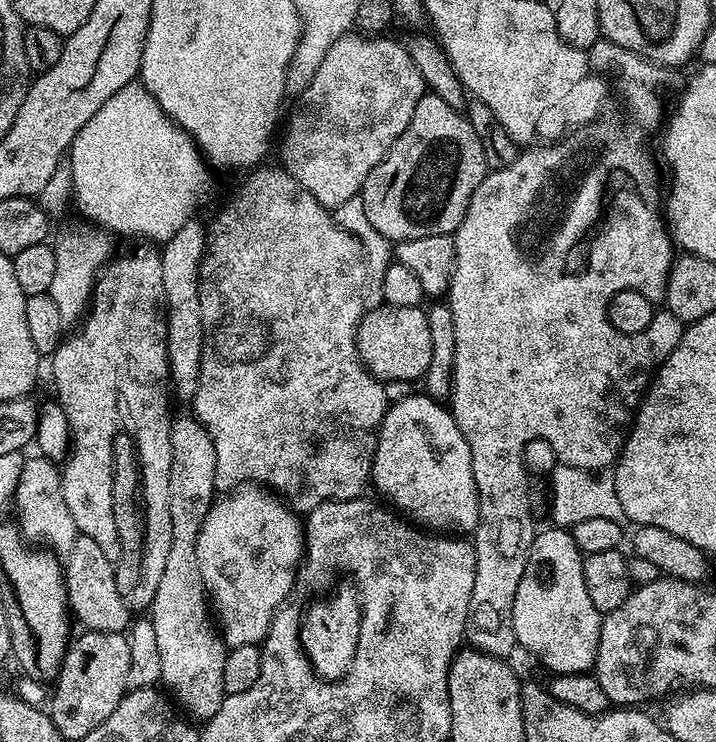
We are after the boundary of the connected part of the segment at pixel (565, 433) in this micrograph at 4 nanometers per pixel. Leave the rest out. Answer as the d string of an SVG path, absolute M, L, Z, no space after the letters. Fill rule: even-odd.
M593 122L577 127L571 134L555 142L529 147L521 151L510 166L489 171L478 186L478 190L474 190L464 221L458 225L454 233L456 265L452 271L452 285L446 293L446 303L453 312L455 337L450 411L466 442L469 443L474 482L477 484L477 498L480 499L480 517L474 531L476 550L474 594L470 594L466 640L471 647L477 648L480 652L501 658L511 657L511 652L517 651L518 648L512 621L514 594L518 594L518 582L522 582L522 570L526 570L526 558L530 554L530 546L538 531L537 525L532 525L532 508L528 505L530 476L524 466L524 448L532 440L545 440L550 442L550 446L554 446L558 454L564 455L565 452L566 455L572 456L575 452L584 452L582 464L587 469L604 470L615 465L652 377L660 365L666 362L674 346L678 346L685 330L685 325L681 324L679 318L671 314L653 315L650 326L646 326L642 334L627 336L614 330L614 326L610 326L607 307L610 298L618 294L618 290L627 288L638 290L638 294L642 294L647 300L663 301L668 271L671 270L674 259L674 241L663 223L656 224L656 216L652 213L651 206L644 201L643 194L636 189L636 184L632 181L632 176L648 176L652 172L652 160L648 157L647 150L640 145L639 134L615 132L610 125L600 123Z

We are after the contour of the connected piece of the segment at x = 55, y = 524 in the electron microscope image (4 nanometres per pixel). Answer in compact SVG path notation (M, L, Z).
M39 454L29 455L22 466L22 474L14 495L14 505L16 504L17 510L20 511L18 527L25 541L37 540L53 553L67 554L74 546L78 533L74 526L74 518L66 507L66 498L62 498L60 474L61 469L53 461Z

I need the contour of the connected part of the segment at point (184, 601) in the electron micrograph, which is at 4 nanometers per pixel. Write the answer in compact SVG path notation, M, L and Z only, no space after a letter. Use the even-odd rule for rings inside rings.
M177 415L170 430L170 527L174 529L174 534L170 538L170 554L166 554L162 579L158 582L158 590L154 590L152 595L150 619L154 634L158 637L158 654L162 654L160 678L163 687L169 688L167 691L174 697L175 703L196 722L206 722L211 716L218 714L218 706L222 706L226 695L222 686L222 669L226 666L228 648L210 615L210 601L204 590L202 569L198 566L196 553L196 535L217 496L216 459L210 434L195 415Z

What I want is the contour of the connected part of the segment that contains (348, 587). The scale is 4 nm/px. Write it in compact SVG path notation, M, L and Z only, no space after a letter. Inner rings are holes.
M348 582L305 609L301 619L300 643L309 664L321 679L335 682L348 672L356 653L361 611L359 592Z

